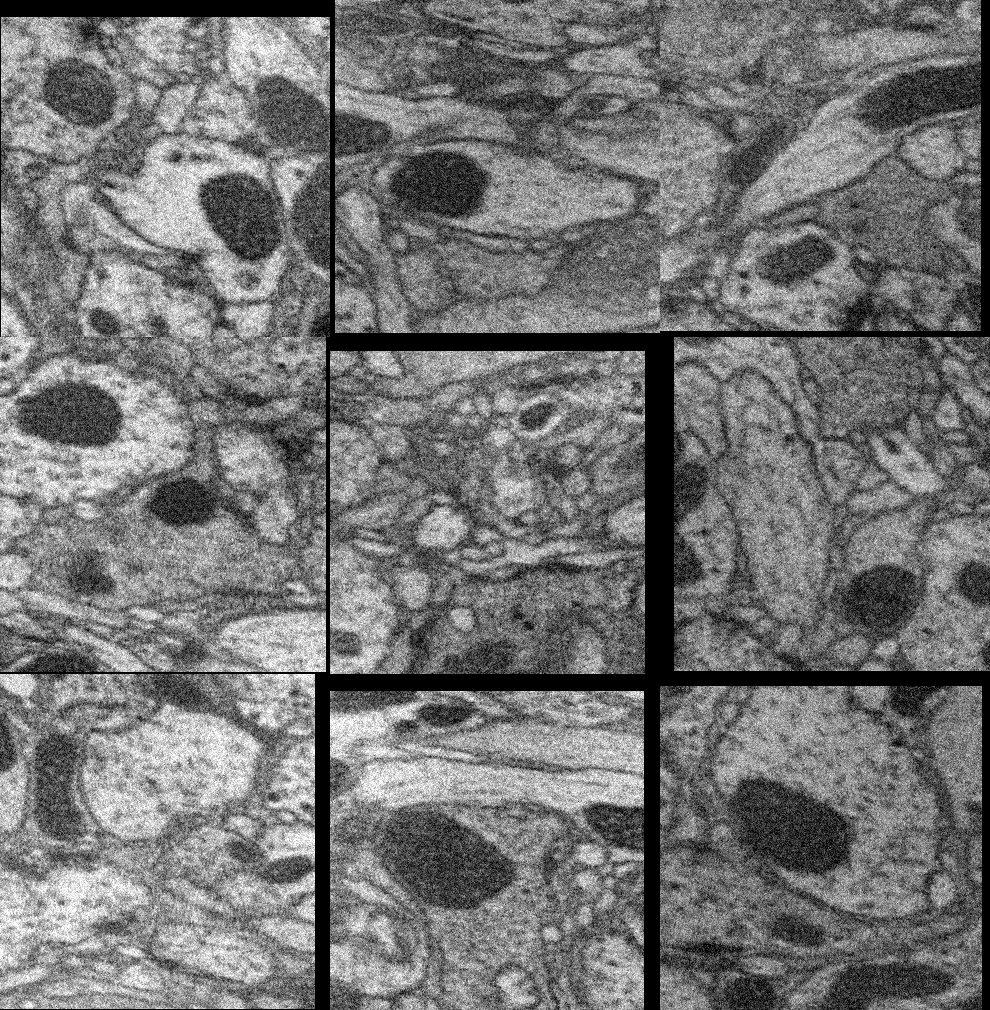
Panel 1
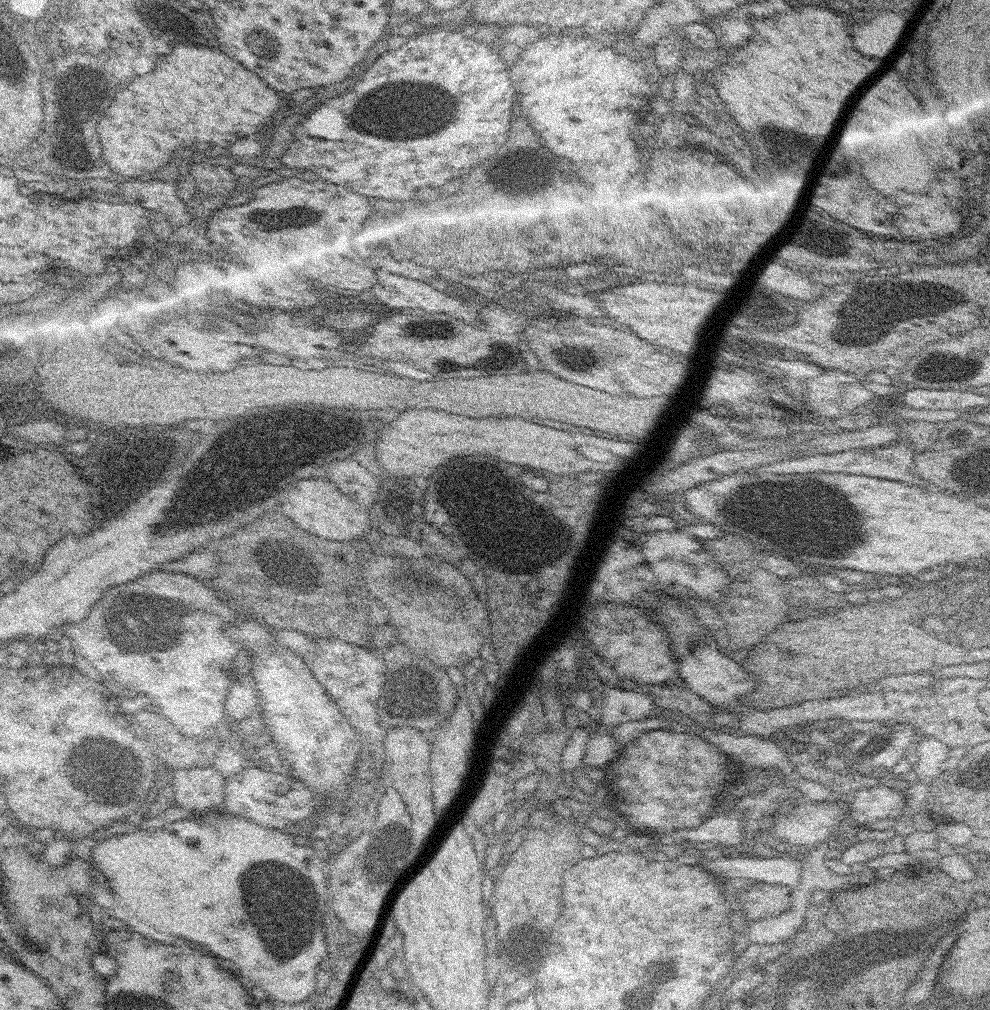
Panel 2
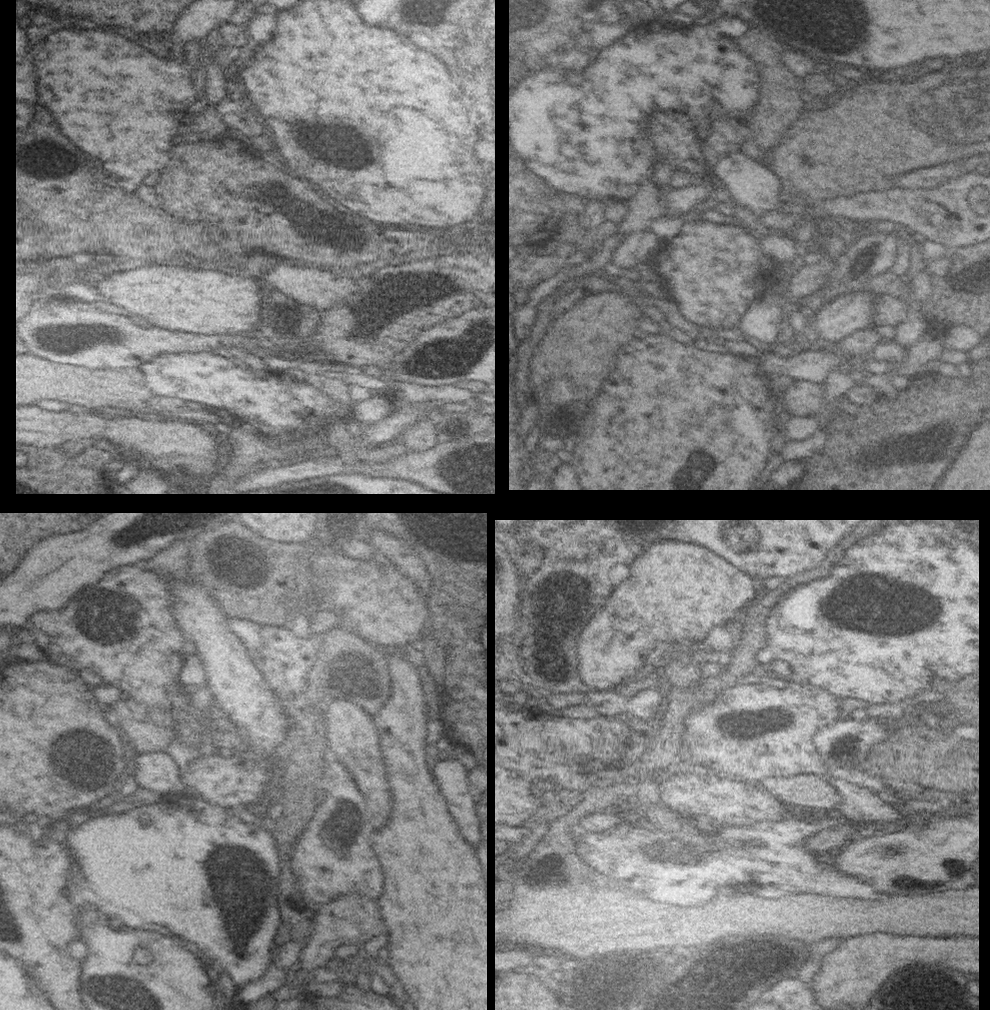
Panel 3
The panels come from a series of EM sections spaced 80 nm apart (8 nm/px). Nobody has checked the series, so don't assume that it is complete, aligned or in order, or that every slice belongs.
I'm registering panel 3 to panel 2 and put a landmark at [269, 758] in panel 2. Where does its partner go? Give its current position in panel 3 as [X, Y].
[218, 739]

